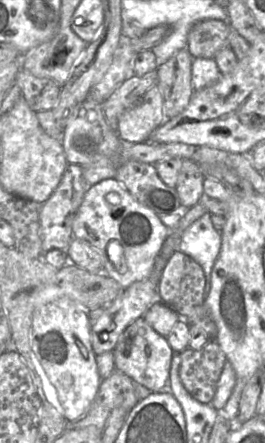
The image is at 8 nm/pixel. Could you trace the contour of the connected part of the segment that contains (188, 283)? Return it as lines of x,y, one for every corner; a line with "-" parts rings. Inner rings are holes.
180,250
174,251
158,282
161,300
180,317
184,317
195,306
204,303
204,288
205,274
202,267

